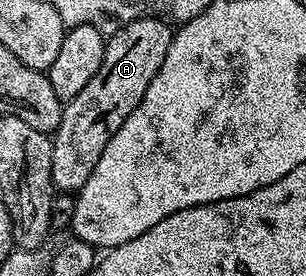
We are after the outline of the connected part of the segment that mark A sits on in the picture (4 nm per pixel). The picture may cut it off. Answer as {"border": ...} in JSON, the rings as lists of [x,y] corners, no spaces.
{"border":[[[157,16],[137,18],[116,33],[109,35],[104,60],[100,64],[96,76],[92,76],[92,80],[88,80],[88,84],[84,84],[84,88],[80,88],[80,92],[76,92],[76,96],[63,105],[62,119],[58,129],[52,135],[54,144],[52,148],[52,180],[59,191],[77,192],[82,189],[88,176],[92,176],[92,168],[96,168],[96,160],[100,160],[104,148],[108,148],[108,140],[112,140],[112,136],[116,136],[120,124],[124,124],[124,120],[128,120],[128,116],[132,116],[136,104],[140,104],[140,100],[144,100],[144,92],[148,92],[148,84],[152,84],[152,76],[156,76],[156,72],[160,72],[160,64],[164,64],[164,56],[173,39],[174,30],[171,23],[167,19]]]}

